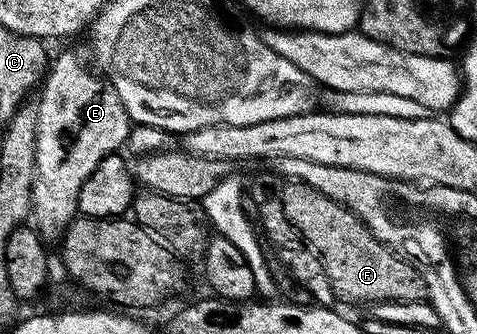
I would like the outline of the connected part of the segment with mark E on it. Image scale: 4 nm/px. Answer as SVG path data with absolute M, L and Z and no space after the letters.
M60 53L53 65L51 62L38 89L36 174L30 217L45 239L63 238L65 229L78 215L82 185L107 156L123 150L124 140L134 130L134 122L128 118L111 81L89 69L78 54Z

